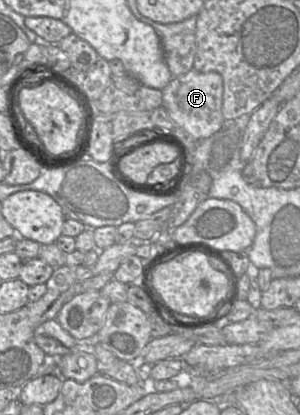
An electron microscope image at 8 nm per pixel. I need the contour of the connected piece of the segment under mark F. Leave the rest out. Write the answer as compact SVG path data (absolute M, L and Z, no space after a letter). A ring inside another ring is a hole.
M192 69L183 75L172 77L161 92L162 107L169 117L196 140L212 137L224 126L223 78L219 73L202 73Z

